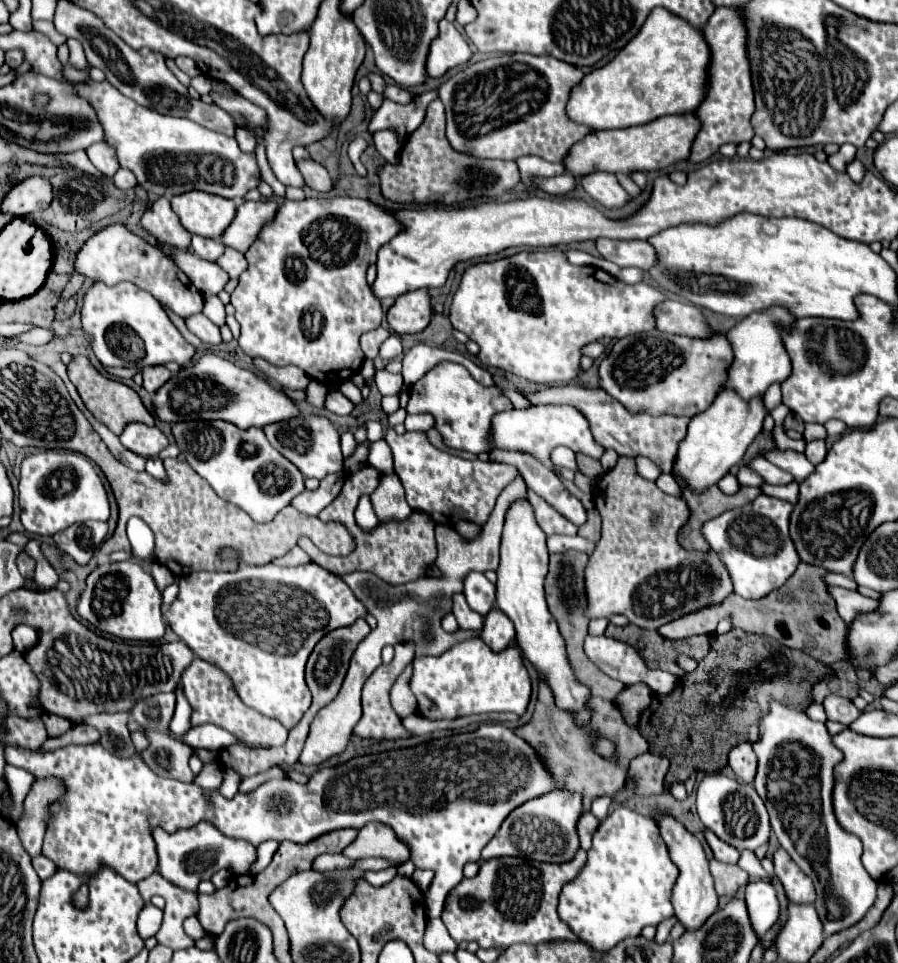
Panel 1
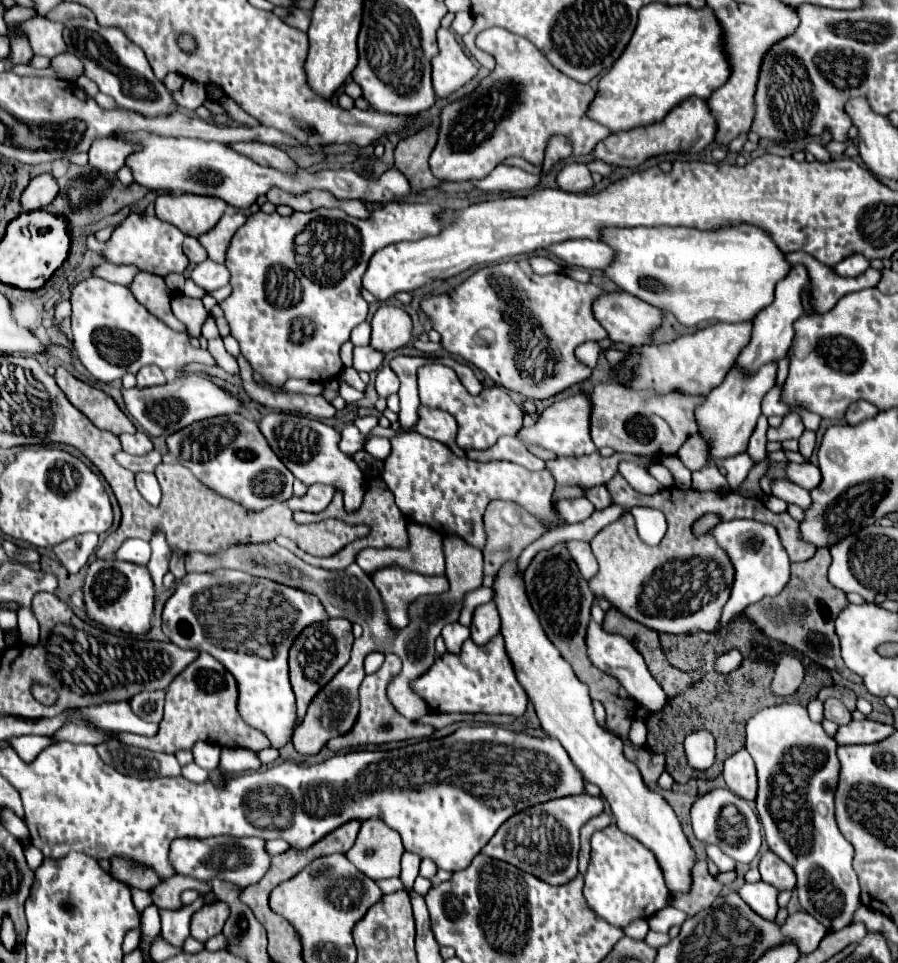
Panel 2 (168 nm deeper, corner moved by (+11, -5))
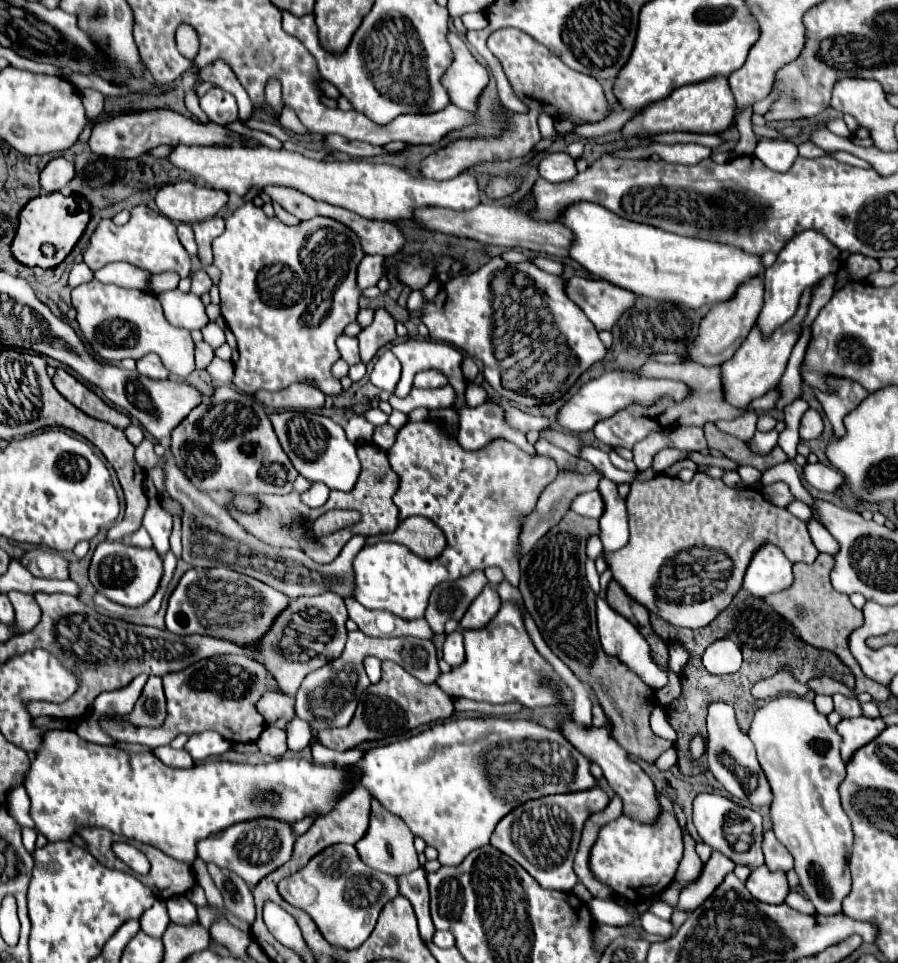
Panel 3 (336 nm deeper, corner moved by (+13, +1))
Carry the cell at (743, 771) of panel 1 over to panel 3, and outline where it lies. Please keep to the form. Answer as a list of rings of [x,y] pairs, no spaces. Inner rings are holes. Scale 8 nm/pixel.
[[[714,702],[708,707],[708,734],[706,734],[706,758],[708,768],[714,774],[714,778],[738,800],[748,802],[750,806],[770,806],[772,792],[770,784],[762,772],[762,766],[758,764],[756,750],[752,740],[736,722],[734,708],[726,702]]]

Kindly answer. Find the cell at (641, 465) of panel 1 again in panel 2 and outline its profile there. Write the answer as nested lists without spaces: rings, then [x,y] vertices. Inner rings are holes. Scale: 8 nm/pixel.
[[[656,464],[656,466],[650,466],[648,468],[650,470],[650,474],[664,486],[664,488],[670,488],[670,486],[674,486],[674,478],[672,478],[672,474],[664,468],[664,466],[660,466],[660,464]]]

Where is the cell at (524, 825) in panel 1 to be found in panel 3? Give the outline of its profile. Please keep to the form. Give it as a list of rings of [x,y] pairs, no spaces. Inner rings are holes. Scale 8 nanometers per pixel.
[[[598,786],[584,792],[554,794],[530,800],[514,808],[498,822],[498,828],[494,830],[490,844],[506,856],[510,856],[512,860],[516,860],[532,878],[536,878],[536,882],[542,888],[570,892],[578,882],[572,864],[578,850],[582,826],[592,814],[604,810],[608,802],[608,794]]]

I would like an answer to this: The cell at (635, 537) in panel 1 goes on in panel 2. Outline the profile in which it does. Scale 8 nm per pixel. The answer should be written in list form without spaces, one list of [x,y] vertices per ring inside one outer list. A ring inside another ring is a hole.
[[[616,472],[606,488],[610,492],[612,504],[620,504],[624,514],[602,528],[590,542],[592,552],[598,560],[598,574],[588,580],[588,586],[596,598],[606,598],[612,608],[620,610],[624,616],[640,622],[656,632],[684,634],[690,630],[714,632],[722,606],[728,602],[734,570],[728,556],[720,550],[710,534],[696,538],[692,534],[692,522],[706,512],[716,512],[722,520],[732,518],[754,518],[764,524],[772,524],[792,562],[802,562],[814,556],[814,546],[804,542],[798,532],[798,522],[790,514],[770,512],[758,498],[742,498],[734,492],[694,492],[680,490],[676,486],[664,488],[652,496],[636,492],[620,472]],[[634,506],[654,506],[664,512],[668,522],[668,532],[658,546],[646,546],[640,542],[634,526],[630,508]],[[696,586],[696,592],[692,592]]]

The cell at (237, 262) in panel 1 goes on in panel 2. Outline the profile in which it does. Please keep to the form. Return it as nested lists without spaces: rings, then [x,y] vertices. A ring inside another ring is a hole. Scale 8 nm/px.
[[[208,258],[208,260],[200,262],[200,264],[192,270],[190,278],[192,278],[198,286],[202,286],[204,290],[212,292],[212,290],[222,288],[222,286],[226,286],[226,284],[230,282],[230,272],[228,272],[228,268],[226,268],[224,264],[212,262],[212,260]]]

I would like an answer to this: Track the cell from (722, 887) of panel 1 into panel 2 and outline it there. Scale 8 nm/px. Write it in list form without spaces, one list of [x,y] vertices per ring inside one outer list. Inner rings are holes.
[[[698,860],[692,868],[692,892],[680,898],[680,908],[688,916],[696,916],[698,912],[706,910],[722,892],[722,884],[708,872],[706,860]]]

